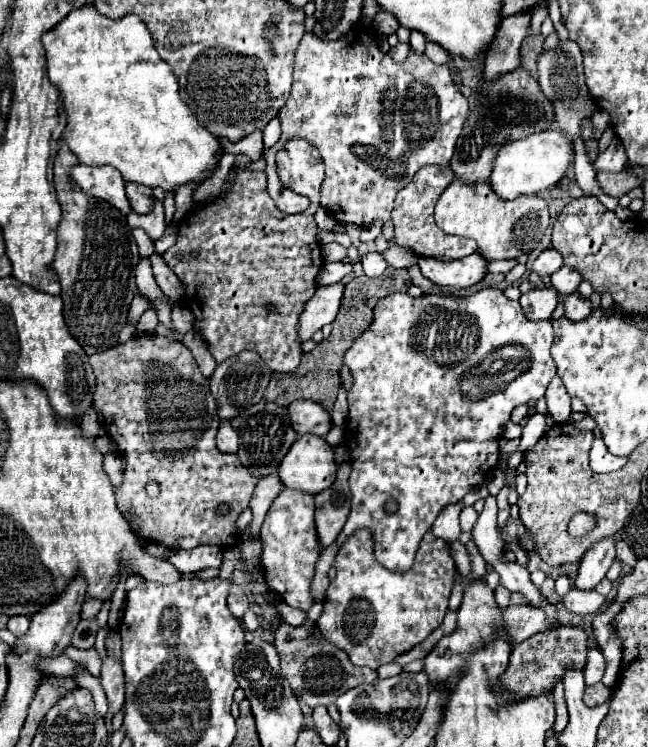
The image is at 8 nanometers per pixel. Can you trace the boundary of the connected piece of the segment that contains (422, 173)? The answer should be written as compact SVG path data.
M426 165L426 167L416 171L414 179L396 195L396 205L394 205L394 211L392 211L392 221L394 221L394 227L396 227L396 245L412 249L416 255L438 257L438 259L444 259L444 261L466 257L466 255L470 255L478 249L474 245L474 241L470 241L470 239L444 235L442 229L435 223L435 205L440 199L440 193L452 183L452 179L454 179L454 173L452 173L450 167Z

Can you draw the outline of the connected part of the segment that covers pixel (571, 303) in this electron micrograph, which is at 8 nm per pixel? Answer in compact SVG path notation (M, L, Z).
M572 293L570 297L564 297L564 315L568 321L572 323L578 323L578 321L584 321L592 309L590 309L590 301L588 299L582 299L578 293Z

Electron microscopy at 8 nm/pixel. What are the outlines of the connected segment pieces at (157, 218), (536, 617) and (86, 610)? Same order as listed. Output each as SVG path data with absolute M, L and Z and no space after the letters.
M156 199L154 209L152 209L150 213L146 213L146 215L140 215L140 213L136 213L136 211L130 211L130 213L128 213L128 223L130 223L132 227L142 227L142 229L148 233L148 237L150 237L152 241L156 241L156 239L164 233L164 229L166 229L166 219L164 219L162 201Z
M512 593L512 601L506 609L506 625L514 643L524 641L538 631L550 629L550 625L546 625L546 617L542 617L542 613L536 613L536 609L530 609L526 601L522 601L520 593Z
M86 599L84 605L82 605L80 617L82 617L82 619L92 619L92 617L96 617L96 613L100 611L100 607L102 607L102 603L100 603L98 599Z

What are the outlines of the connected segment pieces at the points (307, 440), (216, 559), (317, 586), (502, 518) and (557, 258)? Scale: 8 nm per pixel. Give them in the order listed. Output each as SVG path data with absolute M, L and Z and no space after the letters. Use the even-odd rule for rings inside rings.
M300 437L282 459L278 475L288 489L310 495L328 489L336 477L332 447L322 437Z
M198 547L192 551L170 551L168 561L184 575L202 571L206 567L220 567L222 563L222 549L214 547Z
M334 543L330 547L326 547L316 563L316 569L314 569L314 577L312 577L312 585L310 585L310 593L314 597L314 601L322 601L324 599L324 593L328 589L328 571L334 563L334 557L336 557L338 549L334 549Z
M508 467L504 469L504 487L500 489L500 493L496 495L498 499L498 525L504 525L510 517L510 503L508 503L508 493L510 493L510 487L508 487Z
M546 249L540 253L540 257L532 263L532 271L540 277L552 275L562 267L562 255L556 249Z

